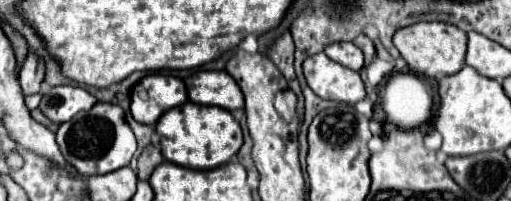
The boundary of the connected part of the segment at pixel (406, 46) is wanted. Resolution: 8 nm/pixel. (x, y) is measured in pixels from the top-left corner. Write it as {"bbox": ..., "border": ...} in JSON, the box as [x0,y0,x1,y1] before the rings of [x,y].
{"bbox":[394,22,466,76],"border":[[[418,22],[414,26],[400,28],[394,34],[394,46],[398,48],[400,56],[408,62],[408,68],[420,76],[438,76],[438,74],[456,74],[464,68],[464,54],[466,54],[466,32],[452,24],[444,22]]]}

